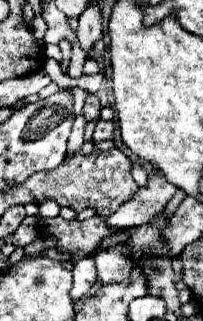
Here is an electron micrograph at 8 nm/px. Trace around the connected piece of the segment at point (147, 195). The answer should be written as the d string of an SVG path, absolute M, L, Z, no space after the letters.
M155 170L149 174L149 184L145 188L139 188L137 194L127 200L115 214L105 218L105 222L109 224L109 228L115 230L145 224L165 208L165 204L175 196L175 192L177 186L167 182L161 170Z

